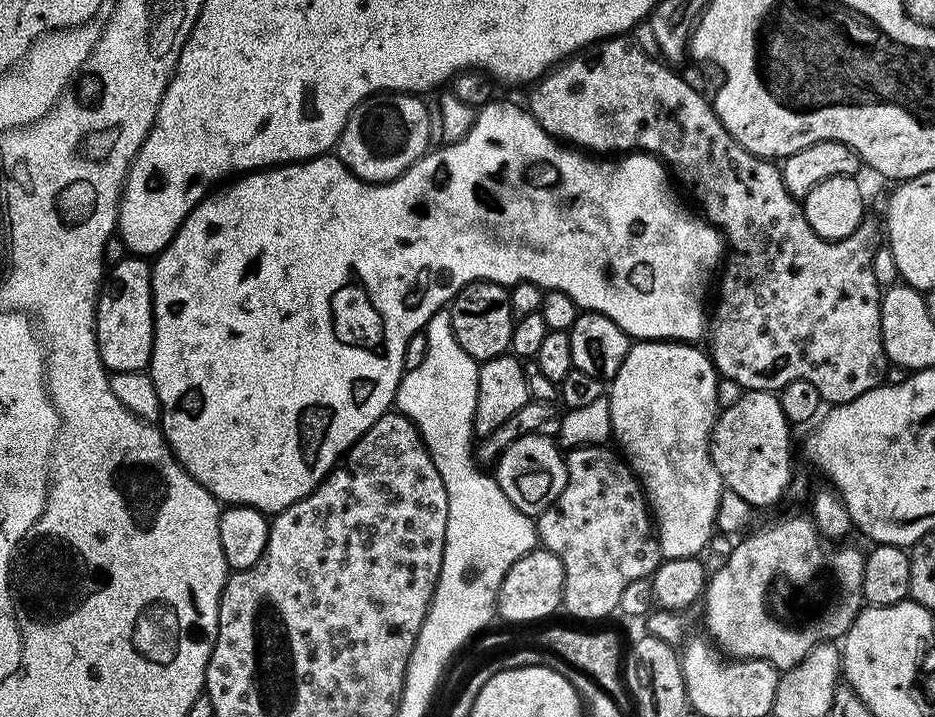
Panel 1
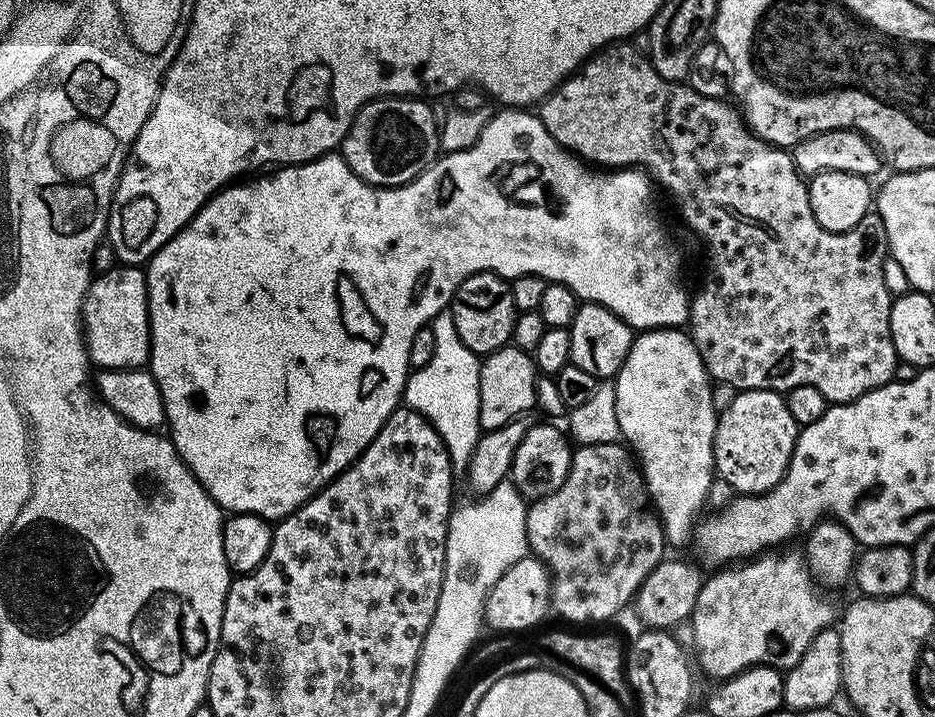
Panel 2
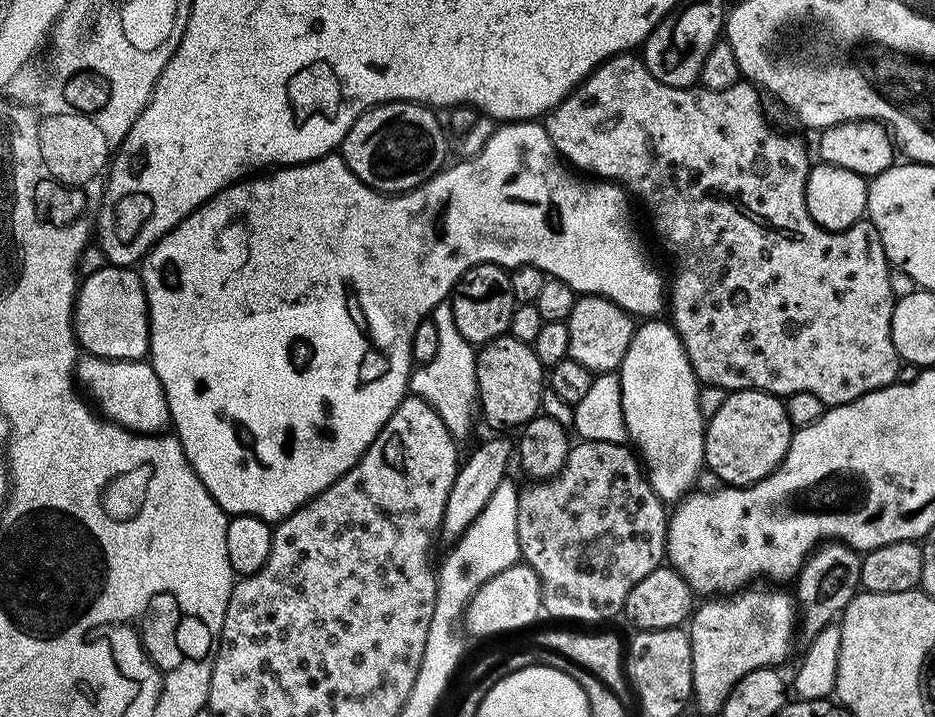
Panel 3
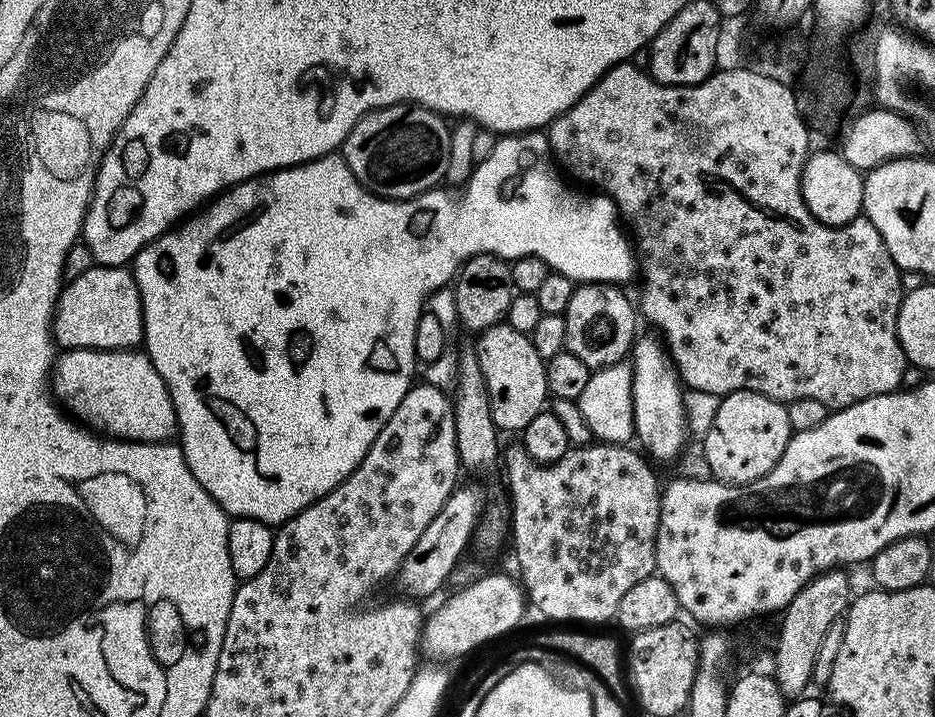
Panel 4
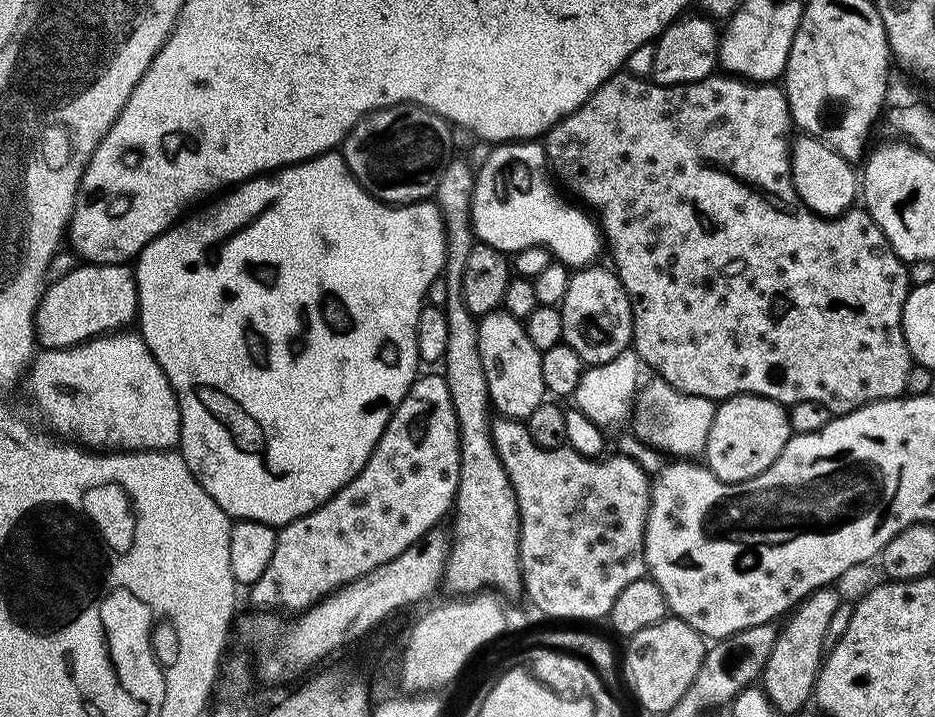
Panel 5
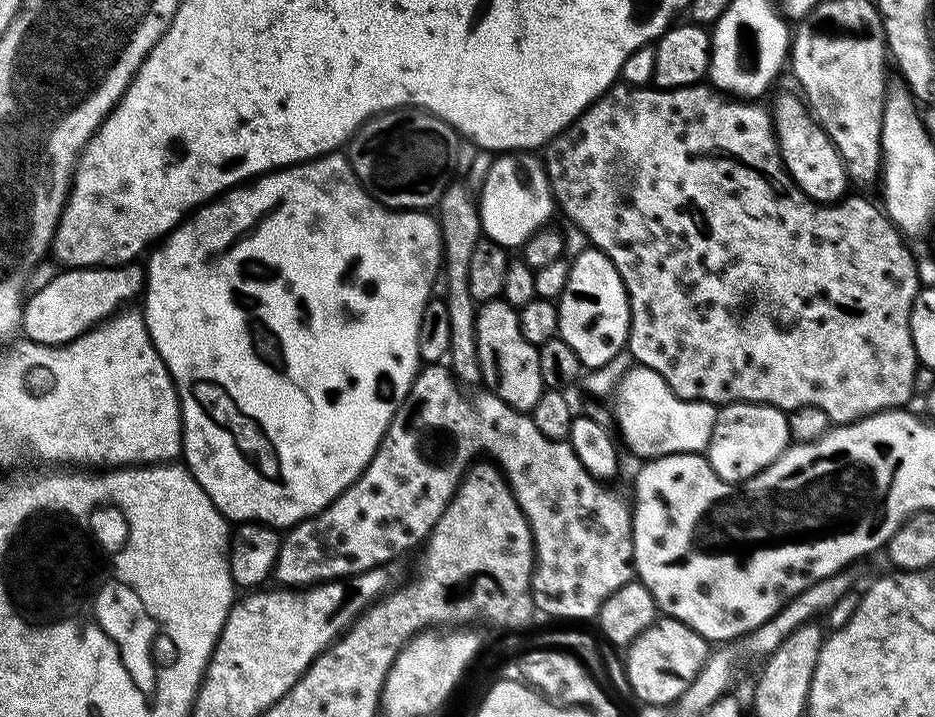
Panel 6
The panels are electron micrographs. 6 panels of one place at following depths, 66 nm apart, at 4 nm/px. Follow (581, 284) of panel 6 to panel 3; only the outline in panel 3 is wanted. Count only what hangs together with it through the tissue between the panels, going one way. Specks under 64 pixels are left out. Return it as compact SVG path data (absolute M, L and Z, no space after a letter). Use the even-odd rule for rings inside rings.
M581 295L574 310L570 310L566 323L570 330L568 355L571 359L582 362L582 366L594 374L615 373L619 369L634 331L634 320L629 313L623 312L613 300L607 300L605 296Z

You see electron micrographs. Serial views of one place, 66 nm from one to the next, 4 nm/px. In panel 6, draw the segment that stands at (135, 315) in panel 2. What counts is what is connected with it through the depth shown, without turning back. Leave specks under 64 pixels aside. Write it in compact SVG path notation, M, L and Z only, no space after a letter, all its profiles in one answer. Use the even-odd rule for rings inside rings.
M129 262L104 266L95 273L96 281L90 290L91 269L63 269L42 290L29 295L22 309L22 332L34 344L69 344L101 320L113 315L127 300L141 295L146 287L146 272L139 263Z

